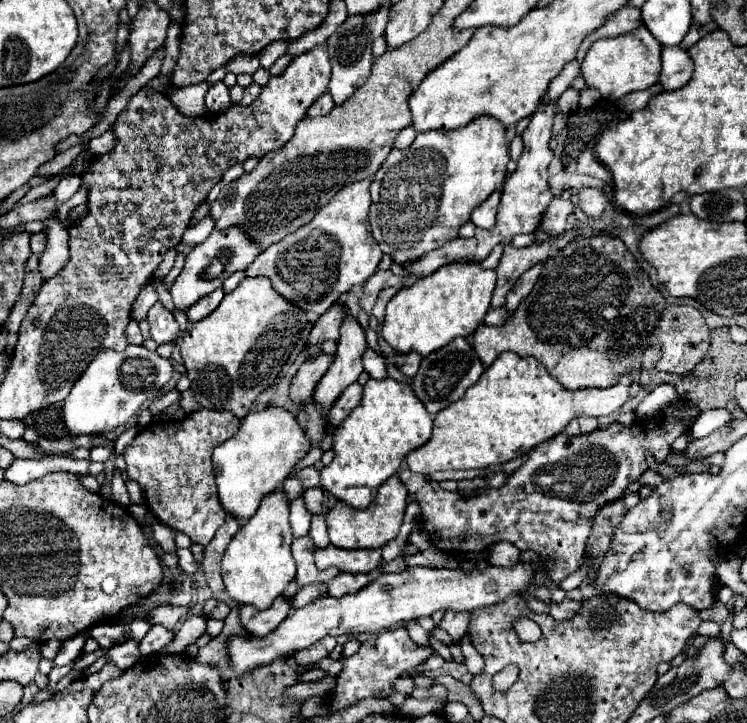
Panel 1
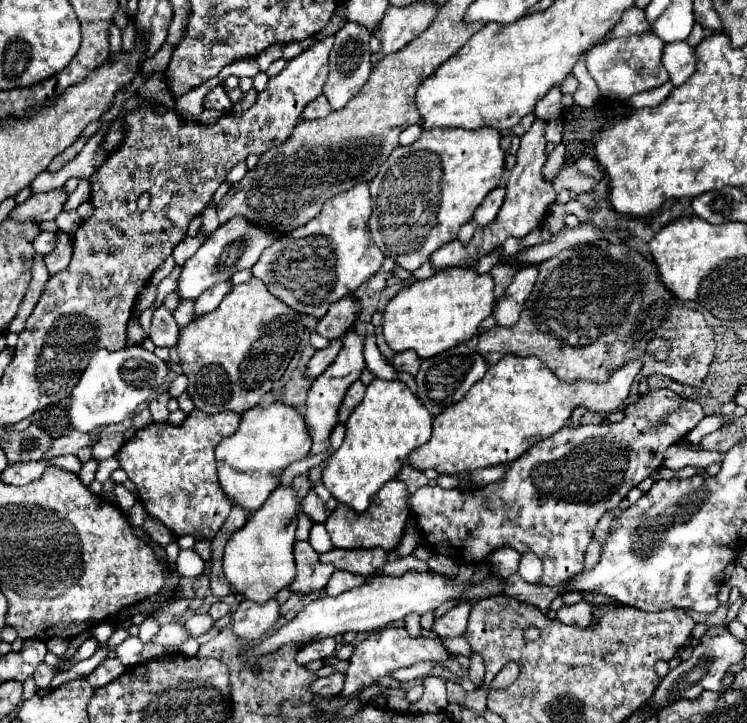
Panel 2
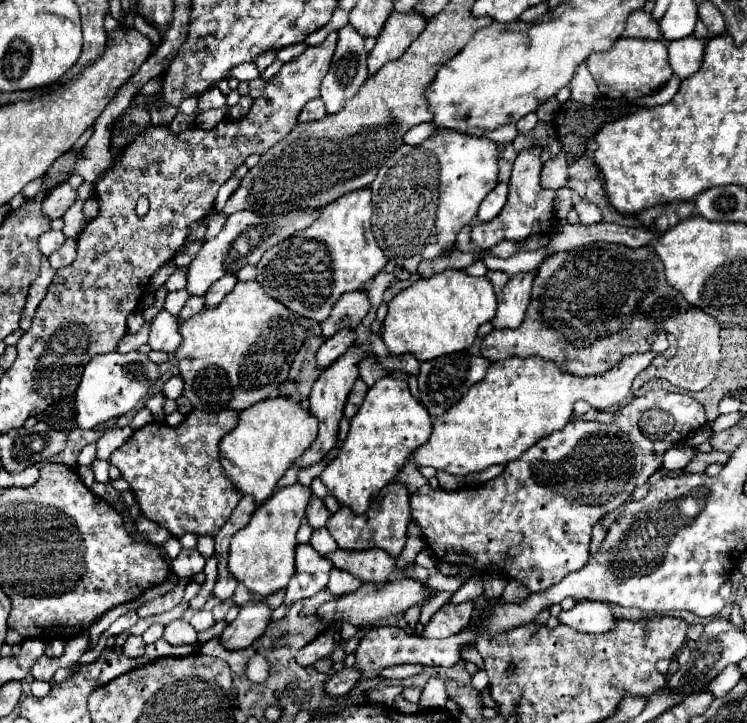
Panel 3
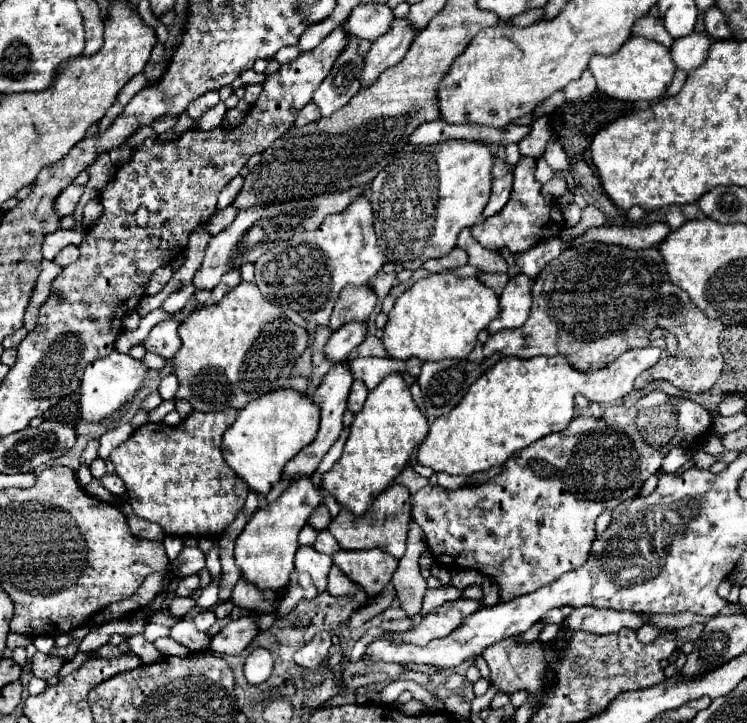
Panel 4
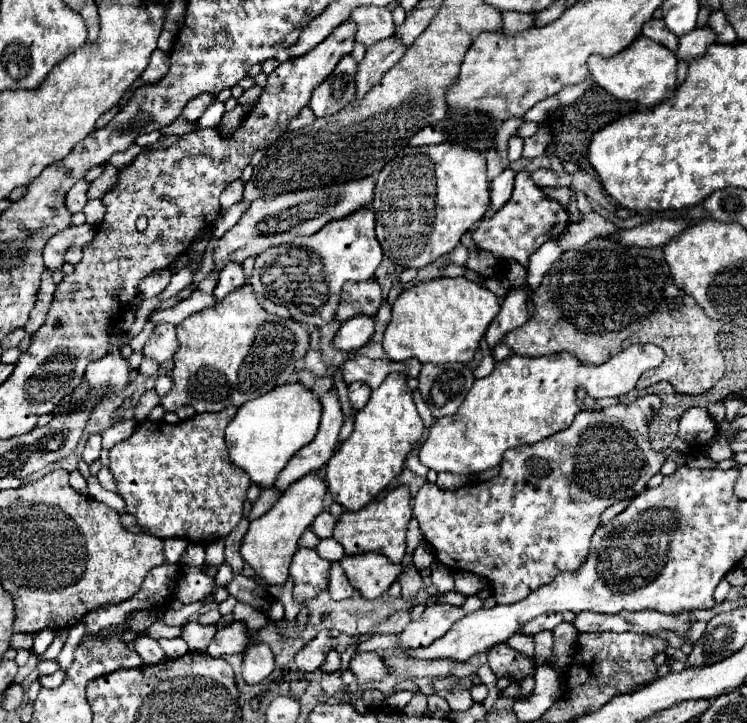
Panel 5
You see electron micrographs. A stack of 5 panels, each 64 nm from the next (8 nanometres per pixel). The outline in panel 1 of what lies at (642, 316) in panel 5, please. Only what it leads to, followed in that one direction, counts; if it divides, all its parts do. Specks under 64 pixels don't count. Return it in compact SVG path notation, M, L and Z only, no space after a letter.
M598 234L562 248L562 254L548 258L544 262L542 274L532 288L532 292L520 302L510 320L502 326L480 324L472 334L472 348L484 366L490 366L498 354L510 350L518 356L534 356L540 360L548 374L552 374L566 390L582 388L610 388L624 374L633 378L629 390L630 398L640 392L638 384L641 372L642 354L646 348L658 346L662 358L656 368L665 373L686 374L690 372L710 348L710 332L704 316L692 306L672 306L666 304L662 294L658 294L648 276L640 270L636 258L626 250L624 242L614 234Z

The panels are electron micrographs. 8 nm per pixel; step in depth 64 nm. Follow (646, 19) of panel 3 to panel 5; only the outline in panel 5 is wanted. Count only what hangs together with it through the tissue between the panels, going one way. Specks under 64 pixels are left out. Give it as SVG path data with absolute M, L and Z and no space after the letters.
M650 18L644 26L642 26L642 34L658 44L664 44L668 50L676 50L676 36L672 36L672 32L668 32L664 20L658 20L658 18Z

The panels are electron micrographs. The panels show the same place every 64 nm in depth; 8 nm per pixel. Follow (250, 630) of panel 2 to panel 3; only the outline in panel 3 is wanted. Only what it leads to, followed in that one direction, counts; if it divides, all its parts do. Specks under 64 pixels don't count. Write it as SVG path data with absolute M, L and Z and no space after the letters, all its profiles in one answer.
M246 602L240 606L240 612L232 624L228 624L222 632L222 646L228 650L240 650L248 648L252 642L256 642L266 626L270 624L272 608L264 602Z

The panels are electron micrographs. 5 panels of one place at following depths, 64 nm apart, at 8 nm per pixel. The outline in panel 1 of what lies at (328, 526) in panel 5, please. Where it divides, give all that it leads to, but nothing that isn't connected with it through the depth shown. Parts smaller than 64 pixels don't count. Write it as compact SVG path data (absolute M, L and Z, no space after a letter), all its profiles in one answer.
M316 486L316 488L308 488L308 490L304 490L304 502L306 502L308 512L312 512L312 514L322 514L324 488Z

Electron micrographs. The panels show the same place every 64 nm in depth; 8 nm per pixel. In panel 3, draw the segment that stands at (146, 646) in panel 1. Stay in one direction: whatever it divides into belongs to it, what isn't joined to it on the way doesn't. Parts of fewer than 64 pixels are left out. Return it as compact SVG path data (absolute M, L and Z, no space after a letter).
M174 620L172 624L168 624L164 628L164 636L162 636L166 642L170 644L190 644L194 646L194 650L200 648L200 642L196 638L196 630L186 622L186 620Z

